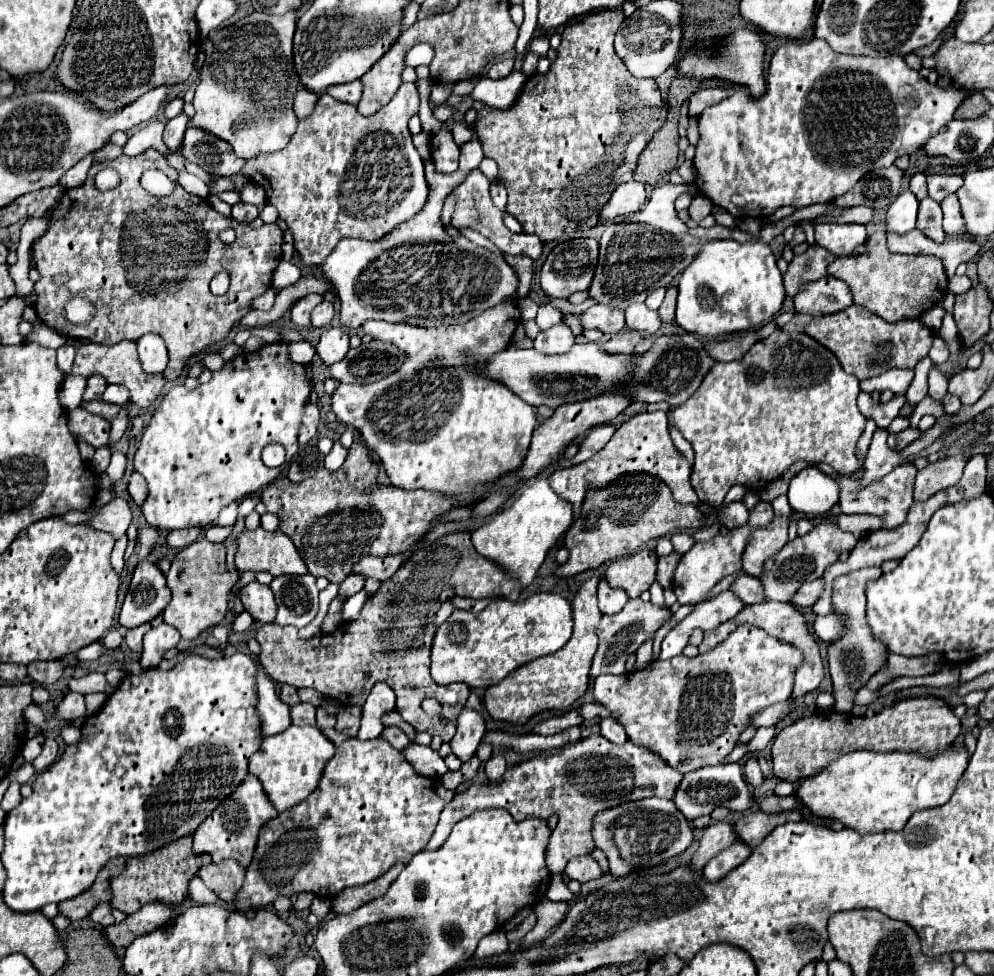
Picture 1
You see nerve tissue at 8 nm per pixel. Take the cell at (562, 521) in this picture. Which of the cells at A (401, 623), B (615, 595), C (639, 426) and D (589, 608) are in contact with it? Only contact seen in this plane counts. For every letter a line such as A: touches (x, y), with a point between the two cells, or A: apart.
A: touches (494, 561)
B: apart
C: touches (561, 496)
D: apart

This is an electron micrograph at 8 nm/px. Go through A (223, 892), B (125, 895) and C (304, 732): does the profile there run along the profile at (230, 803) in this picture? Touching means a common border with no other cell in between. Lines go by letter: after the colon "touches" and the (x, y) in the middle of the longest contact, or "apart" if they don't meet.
A: touches (232, 859)
B: touches (192, 846)
C: touches (264, 791)

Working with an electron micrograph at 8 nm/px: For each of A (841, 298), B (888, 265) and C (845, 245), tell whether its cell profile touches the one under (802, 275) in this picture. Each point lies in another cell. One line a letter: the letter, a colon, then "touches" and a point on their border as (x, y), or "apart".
A: touches (806, 282)
B: touches (829, 263)
C: touches (826, 248)

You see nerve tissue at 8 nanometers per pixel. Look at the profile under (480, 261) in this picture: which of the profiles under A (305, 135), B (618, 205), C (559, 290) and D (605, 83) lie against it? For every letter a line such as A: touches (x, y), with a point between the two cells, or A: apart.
A: touches (393, 229)
B: apart
C: apart
D: touches (480, 141)

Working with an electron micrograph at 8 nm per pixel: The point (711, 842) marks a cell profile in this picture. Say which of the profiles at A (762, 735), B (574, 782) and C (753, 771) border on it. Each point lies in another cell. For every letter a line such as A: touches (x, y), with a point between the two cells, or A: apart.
A: apart
B: apart
C: apart

